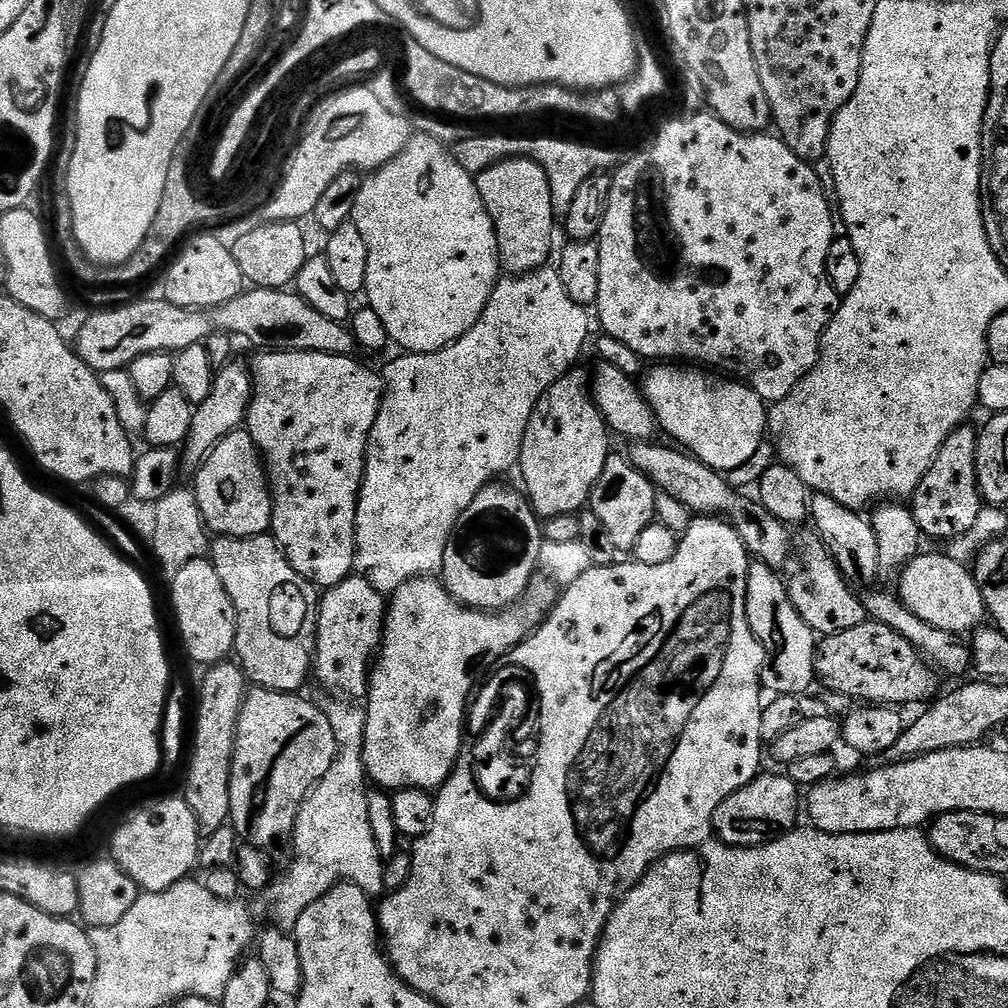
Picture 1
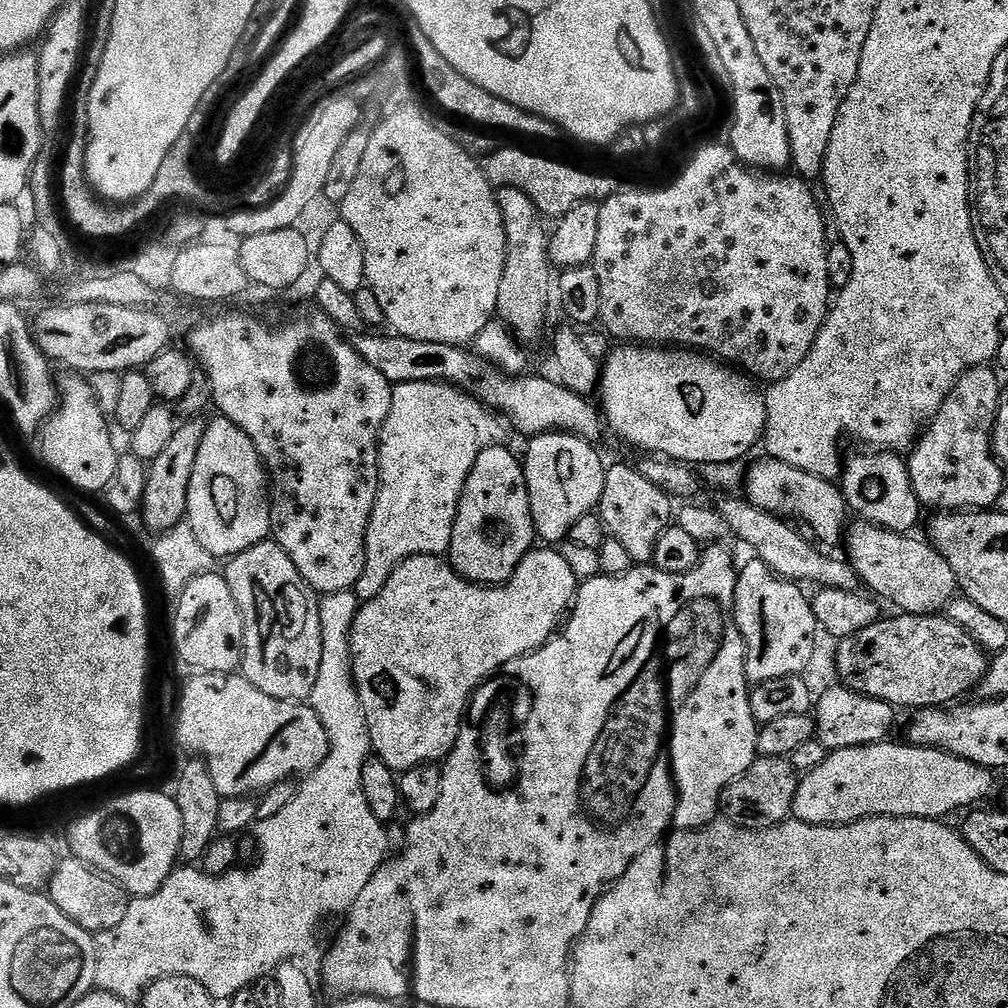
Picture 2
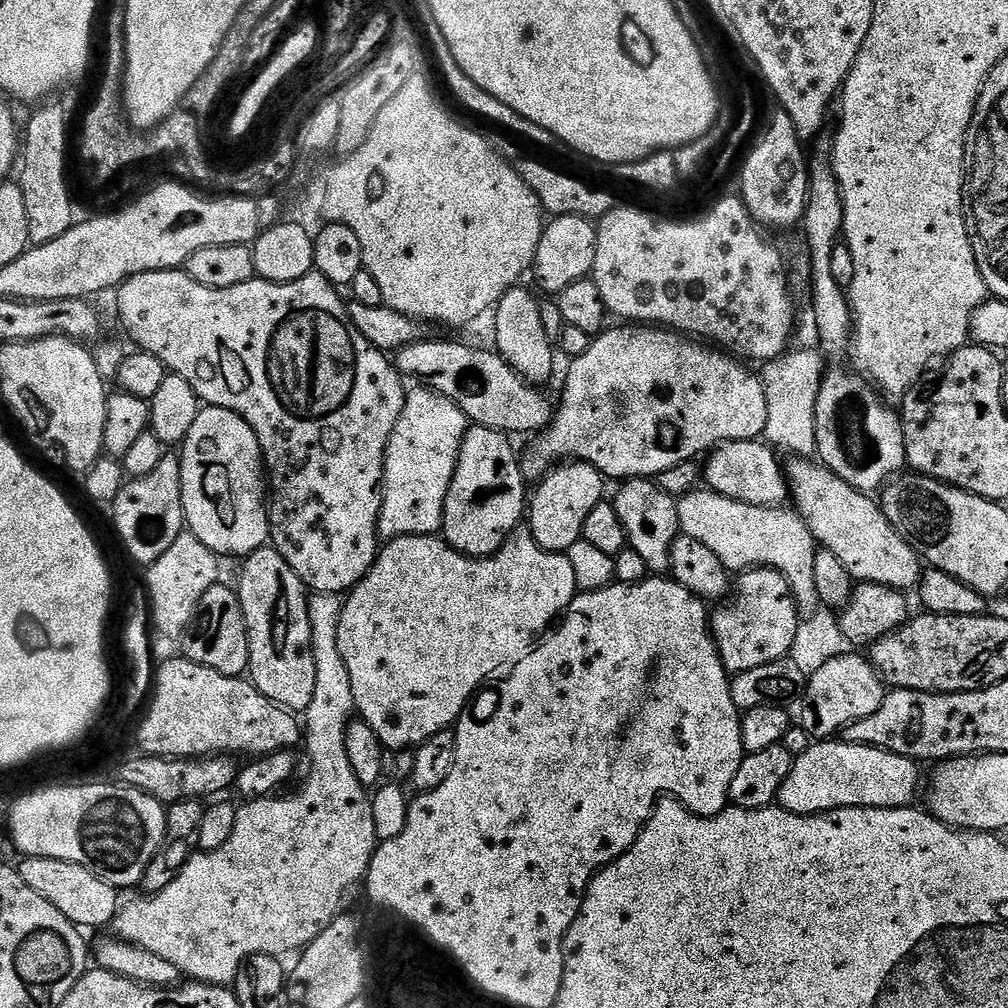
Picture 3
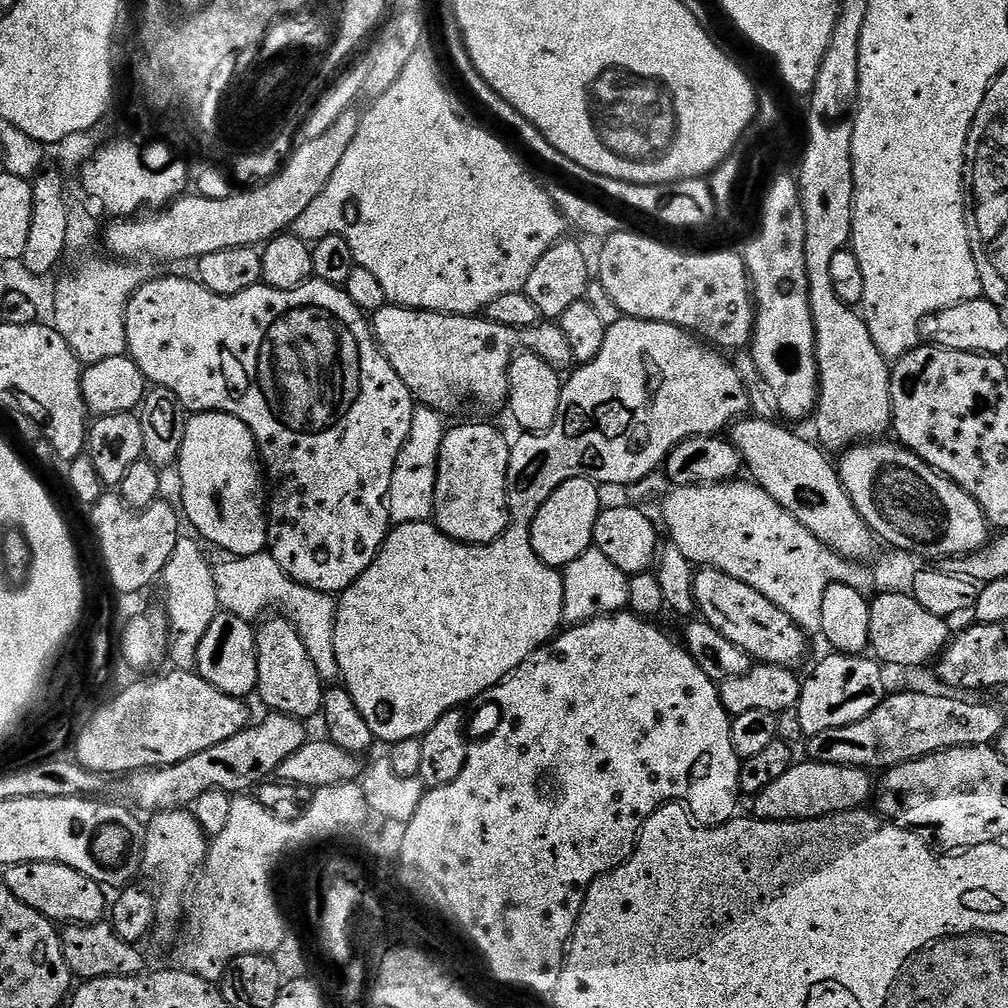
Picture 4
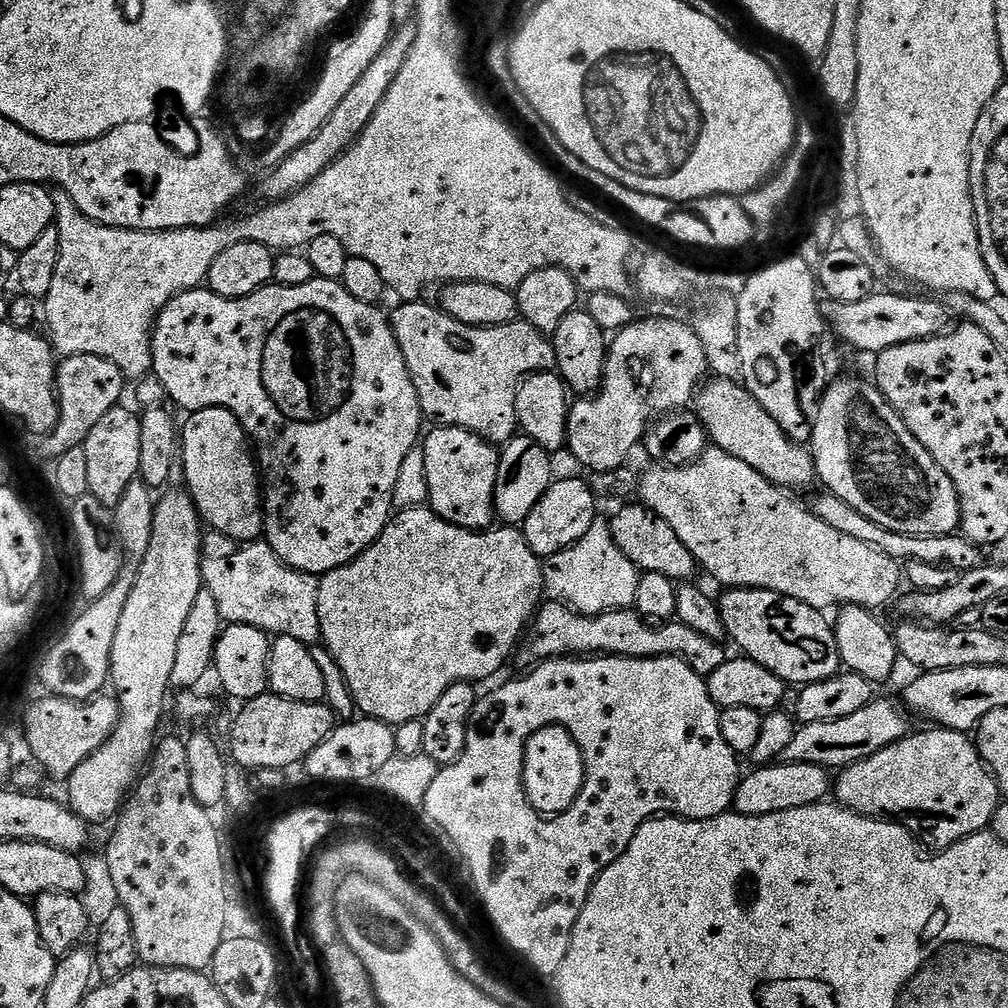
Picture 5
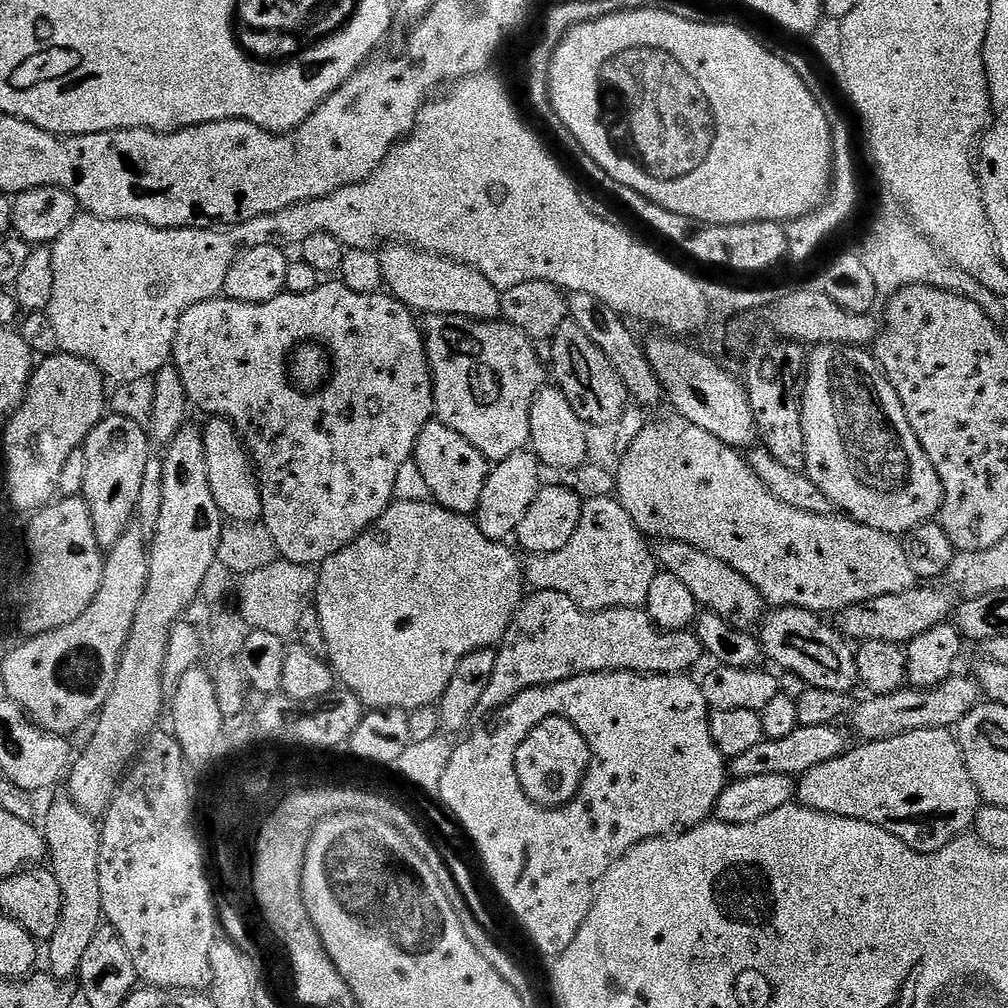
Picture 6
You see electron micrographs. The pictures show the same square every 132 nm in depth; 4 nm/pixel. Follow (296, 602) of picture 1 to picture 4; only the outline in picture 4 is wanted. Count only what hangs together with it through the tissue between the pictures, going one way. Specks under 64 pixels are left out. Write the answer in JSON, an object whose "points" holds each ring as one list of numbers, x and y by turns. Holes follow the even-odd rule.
{"points":[[283,618,268,620,259,625,256,633,256,657,258,658,258,696,272,712,282,712,286,716,309,718,321,711,324,703,325,685,318,670,306,654,306,646,298,630,290,621]]}

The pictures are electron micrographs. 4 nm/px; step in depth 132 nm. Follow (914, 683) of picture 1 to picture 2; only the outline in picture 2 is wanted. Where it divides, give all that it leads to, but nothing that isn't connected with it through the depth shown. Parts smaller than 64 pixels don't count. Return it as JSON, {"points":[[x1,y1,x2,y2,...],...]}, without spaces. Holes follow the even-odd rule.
{"points":[[895,615,839,641,836,672,843,687,885,700,897,709,943,708,959,701,963,692,973,691,988,673,990,660,984,649,947,615]]}

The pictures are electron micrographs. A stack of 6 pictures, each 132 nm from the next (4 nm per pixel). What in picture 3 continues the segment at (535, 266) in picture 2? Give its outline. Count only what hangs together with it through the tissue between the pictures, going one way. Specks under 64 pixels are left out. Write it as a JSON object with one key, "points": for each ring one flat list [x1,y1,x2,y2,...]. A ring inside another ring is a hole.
{"points":[[517,286,510,289,494,309,494,317,496,316,495,351,523,378,524,383,533,386,544,386,556,368,556,356,552,353,554,342,546,334,540,305,541,301,535,300,524,289,524,286]]}

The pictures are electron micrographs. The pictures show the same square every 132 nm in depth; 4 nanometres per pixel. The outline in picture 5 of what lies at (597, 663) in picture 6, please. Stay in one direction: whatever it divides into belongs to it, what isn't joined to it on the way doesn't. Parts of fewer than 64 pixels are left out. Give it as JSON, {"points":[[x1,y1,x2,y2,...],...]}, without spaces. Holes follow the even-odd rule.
{"points":[[544,602,537,608,526,629,526,635,518,648,518,660,520,656,521,662,528,664,524,666,532,666,537,662,564,658,569,654,576,658,588,658,593,654,678,656,697,674,706,678,724,664,724,646,679,622,649,622,632,608,619,608,617,612,604,612,600,616,584,616,566,604]]}

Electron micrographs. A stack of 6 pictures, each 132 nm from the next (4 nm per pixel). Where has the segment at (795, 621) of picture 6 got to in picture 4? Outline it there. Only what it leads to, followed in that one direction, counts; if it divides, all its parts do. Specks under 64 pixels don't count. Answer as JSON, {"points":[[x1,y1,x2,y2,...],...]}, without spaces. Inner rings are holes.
{"points":[[701,567,695,573,692,585,696,595,696,607,699,615,714,630,718,630,734,646,766,664,795,665,795,660,804,656,804,629,796,624,790,614,786,614,770,598,758,594,754,586,746,586,746,582,738,582,738,578,730,578,730,574,719,572,716,568]]}

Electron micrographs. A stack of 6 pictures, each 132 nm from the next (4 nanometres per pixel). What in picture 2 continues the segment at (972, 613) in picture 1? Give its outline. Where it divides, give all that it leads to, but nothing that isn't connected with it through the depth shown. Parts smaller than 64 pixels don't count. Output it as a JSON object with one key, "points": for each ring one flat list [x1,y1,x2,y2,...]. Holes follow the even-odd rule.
{"points":[[856,522,847,529,846,545,848,553,846,559,852,565,852,569,860,575,861,581,873,588,873,593,878,592,884,599,892,604,897,604,901,613,910,616,931,616,940,614,948,607,948,603,957,595,958,585,954,578,954,570,950,570,950,562,942,558,927,539,915,540,915,535,901,534,899,532,888,532,876,524,867,522]]}

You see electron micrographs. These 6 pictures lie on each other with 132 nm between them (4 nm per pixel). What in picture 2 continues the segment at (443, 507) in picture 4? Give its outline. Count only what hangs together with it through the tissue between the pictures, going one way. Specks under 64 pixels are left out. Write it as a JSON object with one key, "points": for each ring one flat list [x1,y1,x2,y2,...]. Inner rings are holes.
{"points":[[504,444,482,450,478,462,474,462,474,470,466,478,456,511,450,549,452,567,474,584,505,584,537,540,521,457]]}

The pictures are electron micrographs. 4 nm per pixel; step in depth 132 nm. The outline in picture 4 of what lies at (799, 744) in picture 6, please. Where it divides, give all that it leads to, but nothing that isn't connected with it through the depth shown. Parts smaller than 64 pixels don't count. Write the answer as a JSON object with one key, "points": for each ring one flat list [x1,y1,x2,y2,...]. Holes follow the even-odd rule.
{"points":[[894,692,885,695,882,703,861,720,808,736,807,755,824,764,855,764,884,770,903,760,914,760,942,748,963,744,991,745,999,741,1005,727,1003,710,992,704,975,704,972,700,962,700,959,695,946,698]]}

